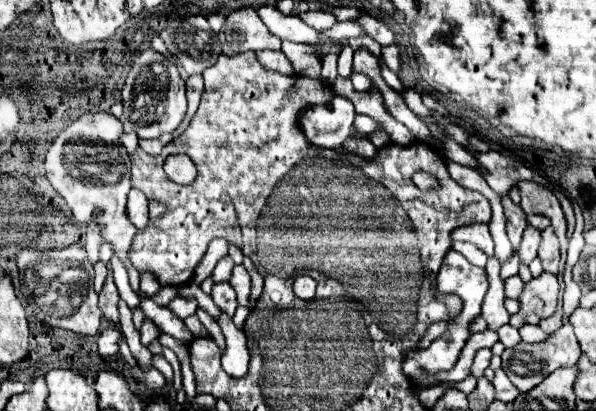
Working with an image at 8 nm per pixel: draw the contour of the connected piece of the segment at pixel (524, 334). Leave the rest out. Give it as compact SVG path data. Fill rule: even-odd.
M526 324L523 328L520 328L521 340L527 343L538 343L545 341L548 338L548 334L535 325Z

